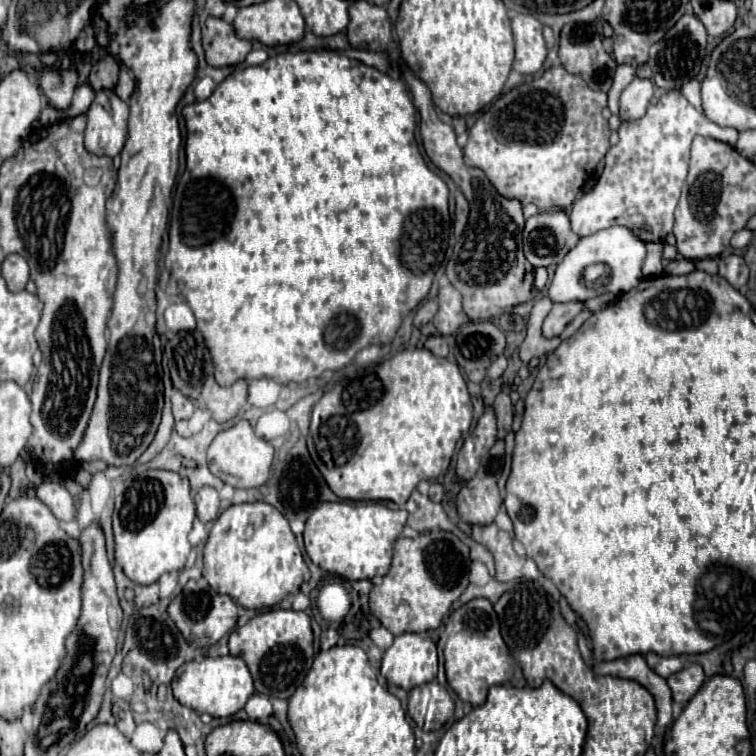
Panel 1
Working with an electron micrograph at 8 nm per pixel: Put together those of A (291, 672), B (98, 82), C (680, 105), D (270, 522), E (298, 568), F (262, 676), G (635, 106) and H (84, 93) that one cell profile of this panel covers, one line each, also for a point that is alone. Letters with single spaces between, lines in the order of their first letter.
A F
B
C
D E
G
H

